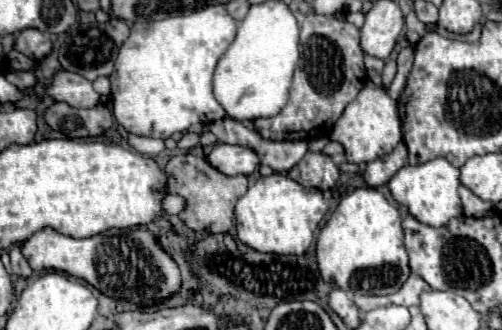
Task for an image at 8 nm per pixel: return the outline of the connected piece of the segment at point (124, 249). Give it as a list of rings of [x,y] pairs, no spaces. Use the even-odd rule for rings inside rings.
[[[142,226],[126,230],[110,228],[84,240],[76,240],[54,232],[52,228],[44,228],[24,242],[22,254],[28,258],[34,272],[60,270],[86,280],[90,286],[110,298],[128,300],[142,308],[170,298],[172,294],[180,292],[182,286],[182,276],[176,260],[158,244],[158,238]]]

